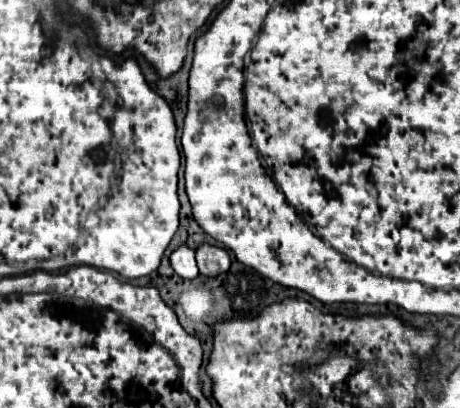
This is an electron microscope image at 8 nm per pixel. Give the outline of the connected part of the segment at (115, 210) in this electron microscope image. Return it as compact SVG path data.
M110 58L102 64L102 68L106 78L118 86L120 104L132 106L136 120L134 144L128 148L124 158L120 192L116 192L114 198L110 198L108 208L100 212L102 226L90 232L84 250L80 248L74 254L68 252L68 258L64 258L64 268L88 264L134 280L152 274L160 266L164 250L180 225L177 194L180 154L176 146L176 120L172 106L148 86L140 66L134 60L126 60L118 66Z

